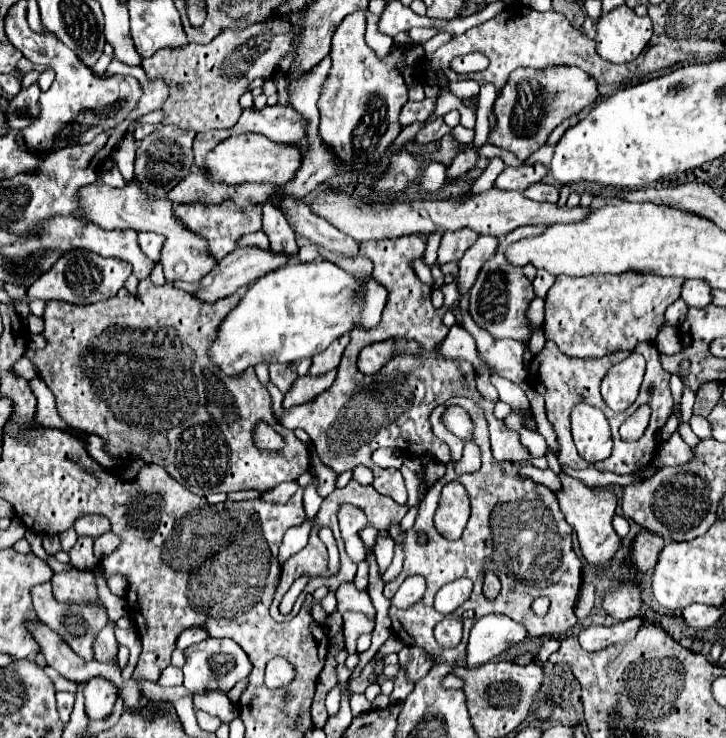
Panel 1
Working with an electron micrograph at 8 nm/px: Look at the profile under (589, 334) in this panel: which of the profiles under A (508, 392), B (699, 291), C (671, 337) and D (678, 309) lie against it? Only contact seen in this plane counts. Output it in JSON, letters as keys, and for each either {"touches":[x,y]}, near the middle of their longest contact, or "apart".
{"A":"apart","B":{"touches":[681,287]},"C":{"touches":[658,331]},"D":{"touches":[668,306]}}

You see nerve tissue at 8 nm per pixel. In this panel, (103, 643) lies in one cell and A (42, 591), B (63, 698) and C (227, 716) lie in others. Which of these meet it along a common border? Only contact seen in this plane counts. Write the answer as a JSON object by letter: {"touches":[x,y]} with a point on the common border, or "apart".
{"A":{"touches":[94,638]},"B":"apart","C":"apart"}

